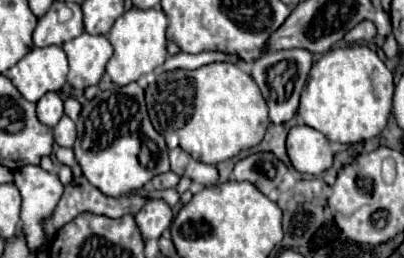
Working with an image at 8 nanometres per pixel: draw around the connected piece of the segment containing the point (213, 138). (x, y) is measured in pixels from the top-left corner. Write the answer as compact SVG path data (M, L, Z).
M219 61L191 71L189 77L195 87L195 109L187 123L179 129L179 146L189 155L213 165L235 157L243 149L255 147L263 139L271 123L267 103L257 89L257 83L243 67L231 61Z

